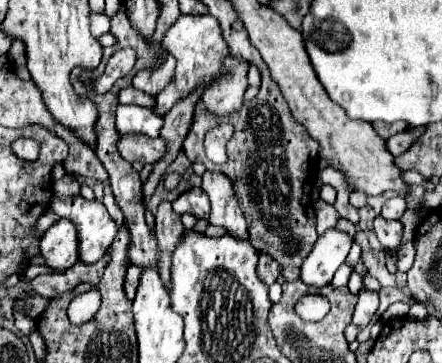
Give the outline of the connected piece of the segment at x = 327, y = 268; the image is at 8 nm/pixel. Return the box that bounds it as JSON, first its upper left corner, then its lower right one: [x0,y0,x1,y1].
[300,230,352,288]

